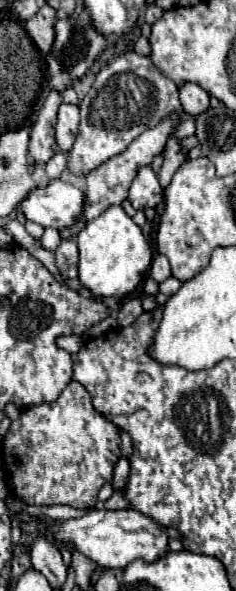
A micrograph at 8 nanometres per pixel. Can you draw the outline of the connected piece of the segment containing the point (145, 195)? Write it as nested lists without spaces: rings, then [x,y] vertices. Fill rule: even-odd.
[[[149,165],[139,169],[137,177],[133,179],[133,183],[129,187],[127,199],[135,209],[149,209],[163,201],[163,189],[157,181],[157,175],[153,173],[153,169]]]

